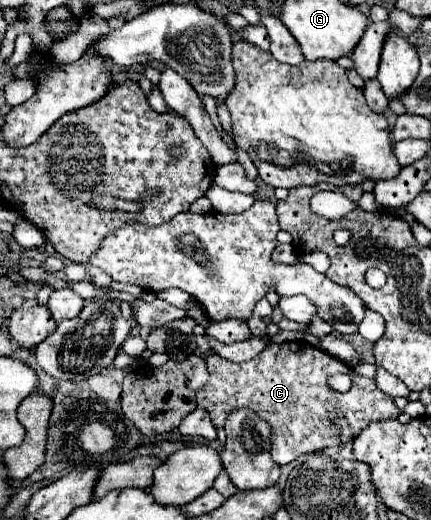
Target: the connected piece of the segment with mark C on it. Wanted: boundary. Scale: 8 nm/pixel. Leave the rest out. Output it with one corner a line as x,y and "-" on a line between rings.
308,341
268,343
262,353
244,363
232,363
218,353
210,353
206,367
210,379
196,393
198,405
208,411
216,427
224,427
224,421
234,409
246,407
256,411
272,429
270,453
278,465
286,465
304,453
348,443
366,425
396,419
402,413
394,399
384,395
370,377
354,375
352,387
346,393
332,389
328,379
336,373
352,373
352,369

